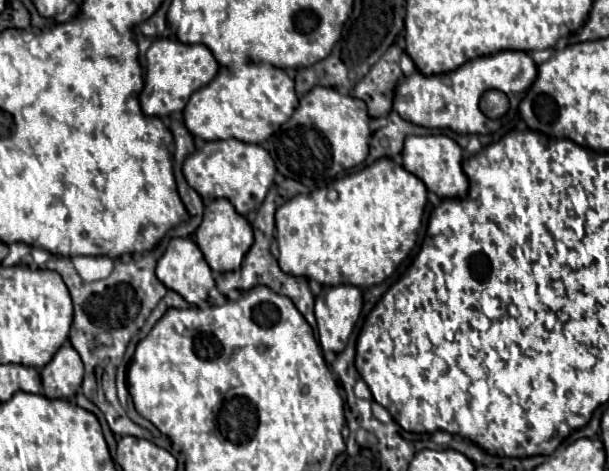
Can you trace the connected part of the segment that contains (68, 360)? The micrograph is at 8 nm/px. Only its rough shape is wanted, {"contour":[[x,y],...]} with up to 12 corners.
{"contour":[[65,343],[41,369],[43,393],[69,399],[83,381],[79,353]]}

